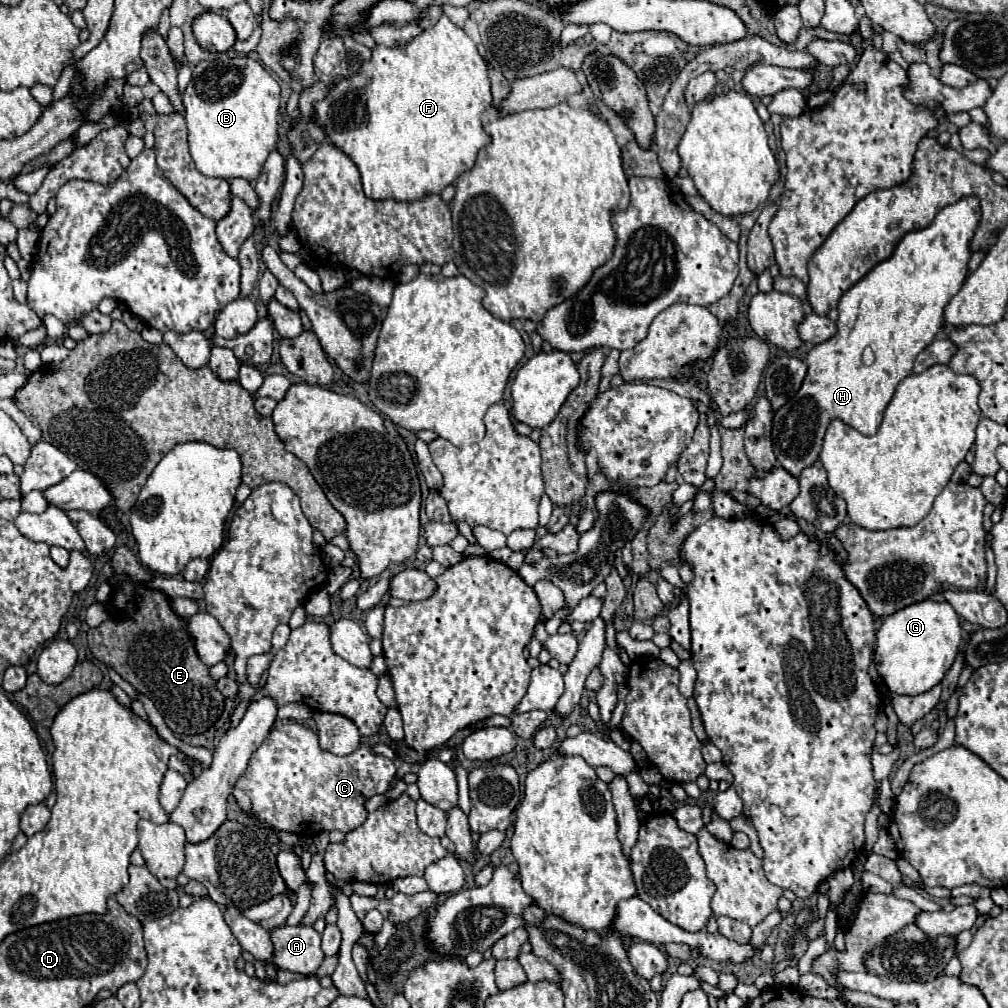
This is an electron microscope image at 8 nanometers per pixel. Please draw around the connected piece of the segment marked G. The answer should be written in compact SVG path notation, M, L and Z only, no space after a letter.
M927 598L917 604L905 606L893 616L887 616L877 632L877 672L893 694L923 694L939 684L951 668L961 646L961 636L963 628L959 616L947 602Z

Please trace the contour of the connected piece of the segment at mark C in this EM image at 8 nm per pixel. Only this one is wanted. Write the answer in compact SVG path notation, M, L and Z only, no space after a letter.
M287 720L277 724L253 752L245 774L237 778L235 786L251 798L251 812L245 812L245 816L259 828L303 836L317 836L323 830L341 830L345 834L365 822L369 814L365 802L375 794L385 794L395 774L393 760L375 754L369 744L361 744L349 756L333 756L321 750L317 732Z

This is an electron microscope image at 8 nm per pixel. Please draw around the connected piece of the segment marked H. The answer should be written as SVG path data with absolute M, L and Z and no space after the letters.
M965 196L959 202L945 206L937 212L927 228L907 232L887 260L871 268L841 296L837 306L837 334L809 350L805 360L809 370L801 390L791 402L779 408L773 418L773 450L777 462L787 472L799 476L803 468L811 466L819 458L823 434L833 418L841 418L845 424L867 436L877 432L897 384L911 374L917 354L937 338L945 322L945 306L961 290L969 274L969 260L973 254L971 240L975 236L979 220L981 208L977 196Z

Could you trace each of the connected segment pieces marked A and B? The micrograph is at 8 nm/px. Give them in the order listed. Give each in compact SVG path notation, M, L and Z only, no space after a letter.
M281 926L271 932L275 946L273 962L281 970L297 972L303 976L315 974L323 962L321 934L311 926Z
M249 56L199 62L183 92L189 152L197 170L223 180L245 178L255 182L269 152L277 146L279 92L275 78Z

